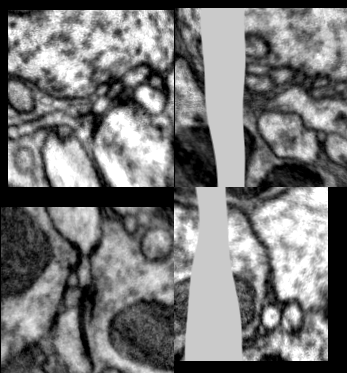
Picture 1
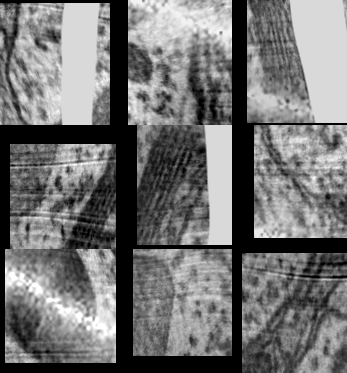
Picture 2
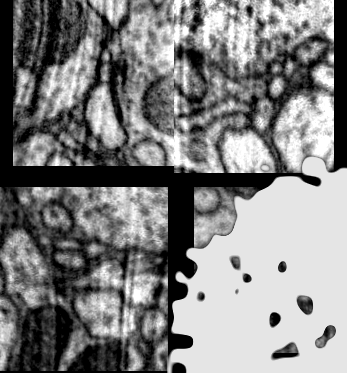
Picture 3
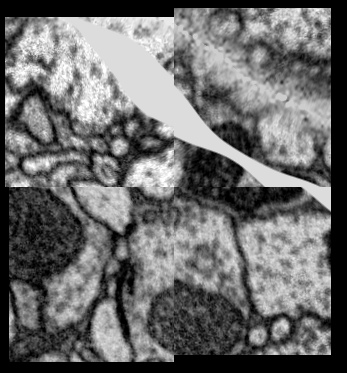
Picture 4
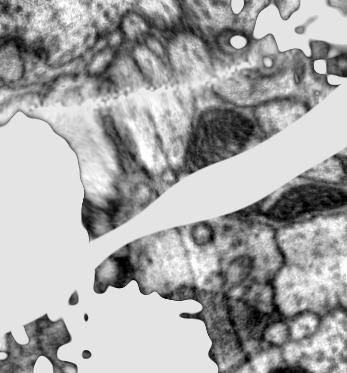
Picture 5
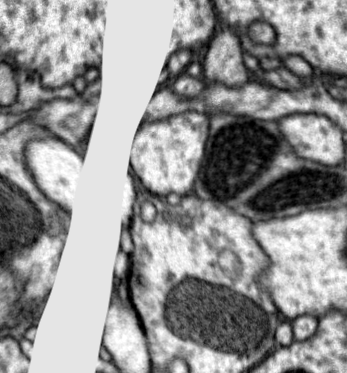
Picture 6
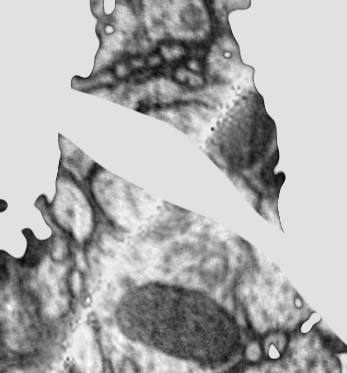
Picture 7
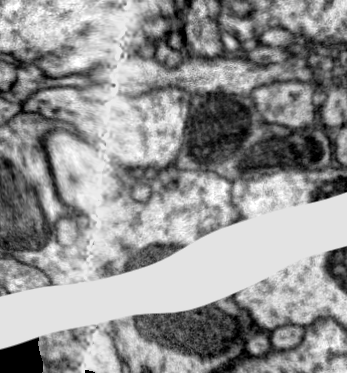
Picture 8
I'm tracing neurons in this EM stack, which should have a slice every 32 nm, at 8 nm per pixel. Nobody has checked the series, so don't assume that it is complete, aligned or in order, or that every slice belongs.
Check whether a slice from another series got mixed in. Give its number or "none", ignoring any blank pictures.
2

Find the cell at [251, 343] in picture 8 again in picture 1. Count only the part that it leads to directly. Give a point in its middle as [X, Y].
[271, 317]

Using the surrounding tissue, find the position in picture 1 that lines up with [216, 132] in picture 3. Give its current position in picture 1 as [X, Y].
[42, 139]

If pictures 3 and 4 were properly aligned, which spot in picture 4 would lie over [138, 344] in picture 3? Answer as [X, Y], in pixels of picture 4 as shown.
[321, 173]

